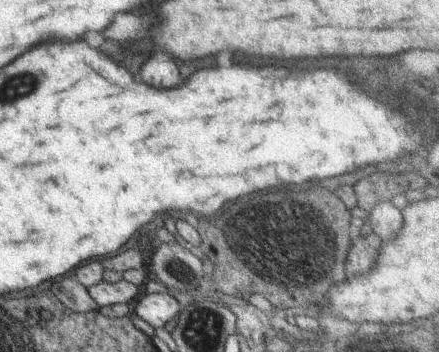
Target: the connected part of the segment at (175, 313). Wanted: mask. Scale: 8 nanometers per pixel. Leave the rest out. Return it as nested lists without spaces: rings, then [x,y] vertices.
[[[147,293],[136,305],[136,315],[156,330],[180,315],[182,307],[168,293]]]

